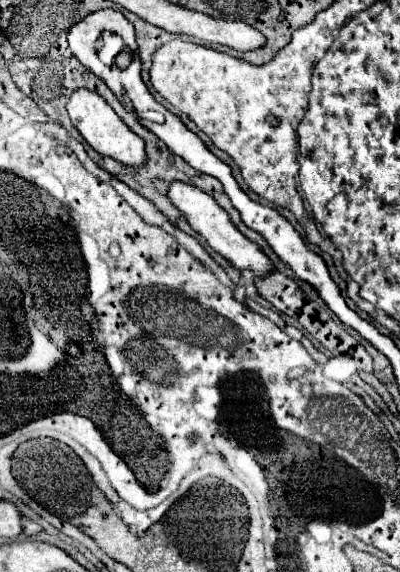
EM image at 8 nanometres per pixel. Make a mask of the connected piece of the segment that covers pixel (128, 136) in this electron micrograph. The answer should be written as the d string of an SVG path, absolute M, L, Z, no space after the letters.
M80 88L72 94L70 102L68 102L68 114L72 118L74 128L84 136L84 140L102 156L110 156L126 166L142 166L146 162L146 150L144 150L144 140L140 136L136 136L124 122L122 118L108 106L108 102L98 96L92 90Z

